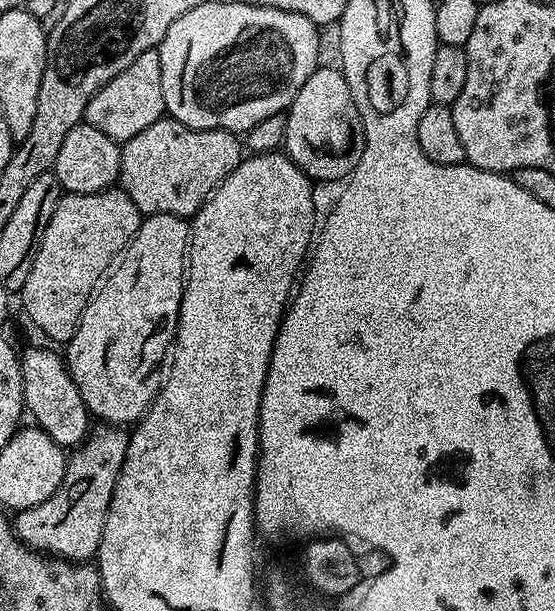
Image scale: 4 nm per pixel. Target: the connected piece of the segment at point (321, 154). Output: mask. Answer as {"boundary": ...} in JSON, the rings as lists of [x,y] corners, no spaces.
{"boundary":[[[316,67],[315,72],[309,74],[305,86],[297,90],[291,107],[287,109],[283,143],[286,155],[312,181],[343,182],[355,169],[363,153],[363,123],[342,71],[338,67],[323,67]]]}

